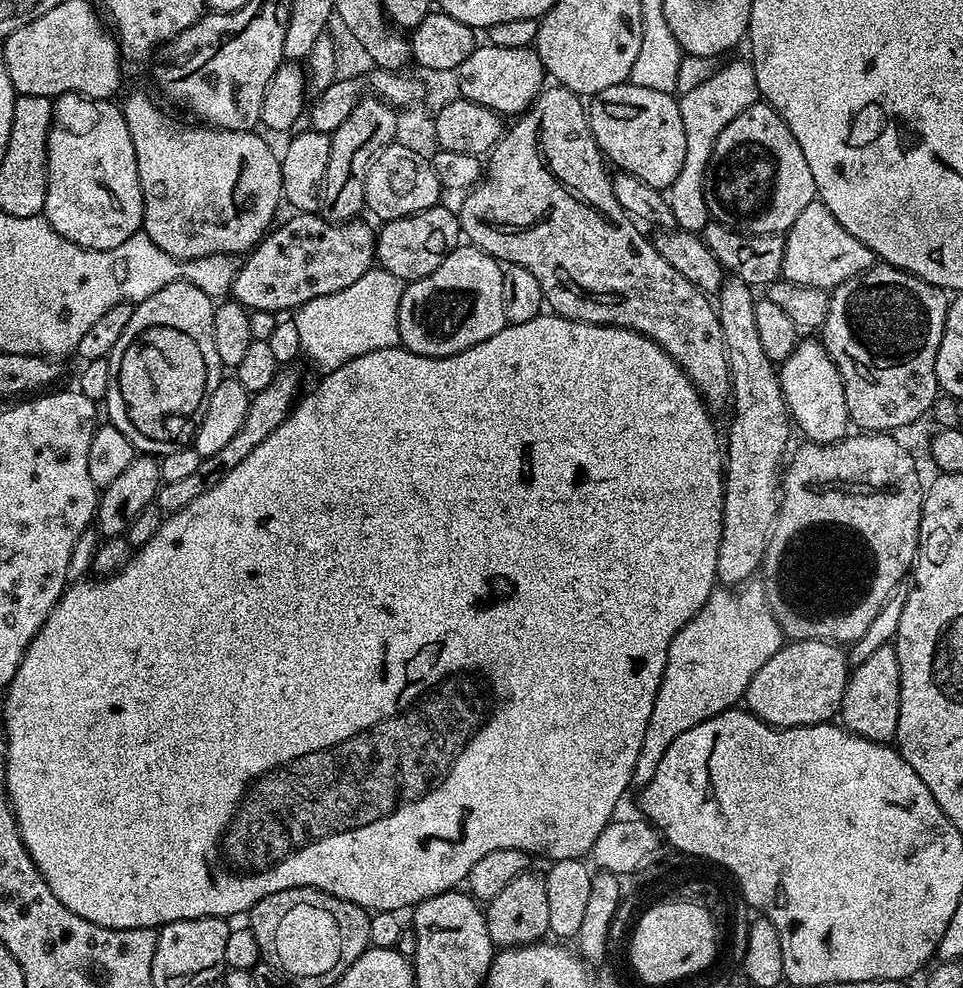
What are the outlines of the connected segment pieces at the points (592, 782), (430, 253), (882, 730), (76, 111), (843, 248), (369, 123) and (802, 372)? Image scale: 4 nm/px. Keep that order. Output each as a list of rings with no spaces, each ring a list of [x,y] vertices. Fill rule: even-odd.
[[[541,314],[541,315],[539,315],[539,316],[536,316],[536,317],[535,317],[535,318],[534,318],[534,319],[532,319],[532,320],[531,320],[531,321],[530,321],[530,322],[522,322],[522,323],[521,323],[521,324],[508,324],[508,325],[507,325],[507,326],[505,326],[505,328],[503,328],[503,329],[502,329],[502,330],[498,330],[498,334],[494,334],[494,338],[486,338],[486,342],[478,342],[478,346],[470,346],[470,347],[469,347],[469,348],[467,348],[467,349],[466,349],[466,350],[462,350],[462,351],[461,351],[461,352],[459,352],[459,353],[458,353],[458,354],[454,354],[454,355],[453,355],[453,356],[419,356],[419,355],[418,355],[418,354],[414,354],[414,353],[413,353],[413,352],[410,352],[410,351],[408,351],[408,349],[407,349],[407,348],[405,348],[405,347],[403,347],[403,346],[397,346],[397,347],[394,347],[394,348],[383,348],[383,349],[382,349],[382,350],[374,350],[374,351],[373,351],[373,352],[371,352],[371,353],[370,353],[370,354],[362,354],[362,355],[361,355],[361,356],[359,356],[359,357],[358,357],[358,358],[354,358],[354,359],[353,359],[353,360],[351,360],[351,361],[350,361],[350,362],[346,362],[346,363],[345,363],[345,364],[343,364],[343,365],[342,365],[342,367],[341,367],[341,368],[335,368],[335,370],[333,370],[333,371],[332,371],[332,372],[329,372],[329,373],[327,373],[327,375],[325,375],[325,376],[324,376],[324,377],[323,377],[323,378],[324,378],[324,379],[325,379],[325,380],[324,380],[324,381],[322,381],[322,382],[321,382],[321,384],[320,384],[320,385],[318,385],[318,386],[317,386],[317,388],[316,388],[316,389],[314,389],[314,390],[313,390],[313,392],[312,392],[312,393],[310,393],[310,394],[309,394],[309,396],[308,396],[308,397],[306,397],[306,398],[305,398],[305,400],[304,400],[304,401],[302,401],[302,400],[303,400],[303,399],[301,399],[301,400],[300,400],[300,401],[299,401],[299,403],[297,403],[297,404],[296,404],[296,405],[295,405],[295,407],[293,407],[293,409],[292,409],[292,411],[291,411],[291,412],[289,412],[289,414],[288,414],[288,418],[287,418],[287,419],[286,419],[286,420],[283,420],[283,421],[282,421],[282,423],[281,423],[281,424],[280,424],[280,425],[279,425],[279,426],[278,426],[278,430],[274,430],[274,434],[270,434],[270,438],[266,438],[266,442],[262,442],[262,446],[254,446],[254,450],[250,450],[250,454],[246,454],[246,458],[242,458],[242,462],[238,462],[238,466],[234,466],[234,470],[230,470],[230,474],[226,474],[226,478],[222,478],[222,482],[218,482],[218,486],[214,486],[214,490],[206,490],[206,494],[202,494],[202,498],[194,498],[194,502],[190,502],[190,506],[186,506],[186,507],[185,507],[185,508],[183,508],[183,509],[182,509],[182,510],[178,510],[178,511],[177,511],[177,512],[173,512],[173,513],[171,513],[171,515],[169,515],[169,516],[168,516],[168,517],[167,517],[167,519],[165,519],[165,520],[168,520],[168,521],[166,521],[166,522],[165,522],[165,524],[164,524],[164,525],[162,525],[162,526],[161,526],[161,528],[160,528],[160,529],[158,529],[158,530],[157,530],[157,532],[156,532],[156,533],[154,533],[154,534],[153,534],[153,536],[152,536],[152,537],[150,537],[150,538],[149,538],[149,540],[148,540],[148,541],[146,541],[146,542],[145,542],[145,544],[144,544],[144,545],[142,545],[142,546],[141,546],[141,548],[140,548],[140,549],[138,549],[138,550],[137,550],[137,549],[135,549],[135,552],[134,552],[134,556],[135,556],[135,558],[134,558],[134,559],[133,559],[133,560],[132,560],[132,561],[130,561],[130,563],[128,563],[128,565],[127,565],[127,566],[126,566],[126,567],[124,567],[124,568],[123,568],[123,570],[121,570],[121,572],[116,572],[116,573],[114,573],[114,575],[113,575],[113,576],[105,576],[105,577],[103,577],[103,578],[85,578],[85,579],[83,579],[83,580],[81,580],[81,581],[79,581],[79,582],[72,582],[72,583],[69,583],[69,585],[68,585],[68,587],[67,587],[67,588],[65,588],[65,589],[64,589],[64,594],[63,594],[63,596],[61,596],[61,597],[60,597],[60,601],[58,601],[58,602],[57,602],[57,603],[56,603],[56,604],[55,604],[55,605],[54,605],[54,606],[53,606],[53,607],[52,607],[52,613],[50,613],[50,614],[49,614],[49,615],[48,615],[48,621],[49,621],[49,623],[47,623],[47,624],[44,624],[44,625],[43,625],[43,627],[41,627],[41,628],[40,628],[40,630],[39,630],[39,632],[38,632],[38,634],[37,634],[37,635],[36,635],[36,637],[35,637],[35,639],[33,639],[33,640],[32,640],[32,644],[31,644],[31,646],[29,646],[29,648],[28,648],[28,650],[27,650],[27,652],[25,652],[25,654],[24,654],[24,658],[23,658],[23,660],[21,660],[21,662],[20,662],[20,668],[19,668],[19,670],[17,670],[17,671],[16,671],[16,676],[15,676],[15,677],[14,677],[14,679],[12,679],[12,683],[11,683],[11,684],[9,684],[9,685],[8,685],[8,687],[7,687],[7,689],[6,689],[6,695],[8,695],[8,700],[9,700],[9,702],[10,702],[10,703],[12,703],[12,723],[10,723],[10,724],[9,724],[9,726],[8,726],[8,737],[6,737],[6,743],[7,743],[7,745],[8,745],[8,755],[7,755],[7,759],[8,759],[8,761],[7,761],[7,763],[8,763],[8,762],[9,762],[9,764],[8,764],[8,773],[6,773],[6,774],[5,774],[5,776],[4,776],[4,780],[5,780],[5,782],[6,782],[6,783],[8,783],[8,785],[6,785],[6,791],[7,791],[7,793],[8,793],[8,798],[9,798],[9,801],[10,801],[10,803],[11,803],[11,805],[12,805],[12,807],[13,807],[13,809],[15,809],[15,813],[16,813],[16,827],[17,827],[17,828],[19,828],[19,829],[20,829],[20,837],[21,837],[21,838],[23,838],[23,840],[24,840],[24,845],[25,845],[25,846],[27,846],[27,848],[28,848],[28,853],[29,853],[29,854],[30,854],[30,855],[31,855],[31,856],[32,856],[32,861],[34,861],[34,863],[35,863],[35,864],[36,864],[36,866],[37,866],[37,868],[39,868],[39,870],[40,870],[40,872],[41,872],[41,874],[42,874],[42,875],[44,875],[44,880],[45,880],[45,882],[47,882],[47,883],[48,883],[48,885],[49,885],[49,886],[50,886],[50,890],[51,890],[51,891],[52,891],[52,892],[53,892],[53,893],[54,893],[54,895],[55,895],[55,896],[56,896],[56,897],[57,897],[57,898],[58,898],[58,899],[60,899],[60,900],[61,900],[61,902],[63,902],[63,904],[64,904],[64,905],[65,905],[65,906],[67,906],[67,908],[68,908],[68,909],[69,909],[69,910],[71,910],[71,911],[72,911],[72,912],[73,912],[73,913],[74,913],[74,914],[78,914],[78,915],[79,915],[79,916],[81,916],[81,917],[82,917],[82,918],[86,918],[86,919],[87,919],[87,920],[89,920],[89,921],[90,921],[90,922],[94,922],[94,923],[95,923],[95,924],[97,924],[97,925],[98,925],[98,926],[102,926],[102,927],[103,927],[103,928],[155,928],[155,929],[157,929],[157,930],[159,930],[159,929],[161,929],[161,928],[163,928],[163,927],[164,927],[164,925],[166,925],[166,924],[173,924],[173,923],[174,923],[174,922],[182,922],[182,921],[183,921],[183,920],[197,920],[197,919],[198,919],[198,918],[210,918],[210,917],[211,917],[211,916],[218,916],[218,917],[221,917],[221,918],[233,918],[233,917],[232,917],[232,916],[240,916],[240,915],[242,915],[242,914],[243,914],[243,912],[249,912],[249,913],[251,913],[251,912],[252,912],[252,911],[253,911],[253,909],[255,909],[255,907],[256,907],[256,903],[258,903],[258,901],[260,901],[260,900],[264,900],[264,899],[266,899],[266,898],[267,898],[267,896],[273,896],[273,895],[274,895],[274,894],[278,894],[278,893],[279,893],[279,892],[285,892],[285,891],[286,891],[286,890],[290,890],[290,889],[291,889],[291,888],[317,888],[317,889],[318,889],[318,890],[319,890],[319,891],[320,891],[320,892],[325,892],[325,893],[326,893],[326,894],[330,894],[330,895],[331,895],[331,896],[337,896],[337,897],[338,897],[338,898],[342,898],[342,899],[343,899],[343,900],[345,900],[345,901],[346,901],[346,902],[354,902],[354,903],[355,903],[355,904],[356,904],[356,905],[358,905],[358,906],[359,906],[359,907],[360,907],[360,908],[367,908],[367,909],[369,909],[369,910],[371,910],[371,911],[372,911],[372,912],[400,912],[400,911],[401,911],[401,910],[405,910],[405,909],[404,909],[404,908],[408,908],[408,907],[409,907],[409,908],[408,908],[408,909],[411,909],[411,908],[412,908],[412,907],[413,907],[413,906],[415,906],[415,905],[417,905],[417,904],[420,904],[420,903],[421,903],[421,902],[422,902],[422,901],[423,901],[423,900],[425,900],[425,899],[426,899],[426,898],[434,898],[434,897],[435,897],[435,896],[437,896],[437,895],[438,895],[438,894],[442,894],[442,893],[443,893],[443,892],[451,892],[451,891],[453,891],[453,890],[456,890],[456,889],[459,889],[459,888],[460,888],[460,887],[461,887],[461,885],[463,885],[463,884],[464,884],[464,883],[465,883],[465,881],[467,881],[467,879],[468,879],[468,875],[469,875],[469,874],[470,874],[470,870],[471,870],[471,869],[472,869],[472,864],[473,864],[473,863],[474,863],[474,862],[478,862],[478,858],[483,858],[483,856],[484,856],[484,855],[486,855],[486,854],[491,854],[491,853],[492,853],[492,852],[493,852],[493,851],[494,851],[494,850],[522,850],[522,851],[523,851],[523,852],[526,852],[526,853],[529,853],[529,854],[531,854],[531,855],[532,855],[532,856],[533,856],[533,857],[536,857],[536,856],[548,856],[548,857],[547,857],[547,859],[548,859],[548,860],[549,860],[549,861],[554,861],[554,860],[579,860],[579,859],[581,859],[581,858],[584,858],[584,857],[587,857],[587,856],[588,856],[588,855],[589,855],[589,853],[591,853],[591,850],[592,850],[592,847],[593,847],[593,846],[594,846],[594,844],[595,844],[595,840],[596,840],[596,839],[597,839],[597,838],[598,838],[598,836],[599,836],[599,835],[600,835],[600,834],[602,834],[602,830],[603,830],[603,828],[604,828],[604,827],[606,827],[606,826],[607,826],[607,825],[608,825],[608,823],[609,823],[609,821],[611,821],[611,820],[612,820],[612,819],[613,819],[613,817],[615,817],[615,816],[616,816],[616,815],[617,815],[617,813],[615,813],[615,812],[616,812],[616,807],[618,807],[618,806],[619,806],[619,804],[620,804],[620,799],[622,799],[622,798],[623,798],[623,796],[624,796],[624,791],[626,791],[626,790],[627,790],[627,791],[629,791],[629,788],[630,788],[630,785],[631,785],[631,782],[632,782],[632,775],[633,775],[633,774],[634,774],[634,762],[638,762],[638,754],[639,754],[639,753],[640,753],[640,751],[641,751],[641,750],[642,750],[642,738],[646,738],[646,726],[647,726],[647,725],[648,725],[648,723],[649,723],[649,722],[650,722],[650,710],[654,710],[654,698],[655,698],[655,697],[656,697],[656,691],[657,691],[657,690],[658,690],[658,686],[659,686],[659,685],[660,685],[660,683],[661,683],[661,682],[662,682],[662,674],[663,674],[663,673],[664,673],[664,671],[665,671],[665,670],[666,670],[666,658],[667,658],[667,657],[668,657],[668,651],[669,651],[669,650],[670,650],[670,642],[671,642],[671,641],[672,641],[672,640],[673,640],[673,638],[674,638],[674,637],[675,637],[675,636],[676,636],[676,635],[677,635],[677,634],[678,634],[678,630],[682,630],[682,626],[686,626],[686,622],[690,622],[690,621],[691,621],[691,620],[692,620],[692,619],[693,619],[693,618],[695,618],[695,617],[696,617],[696,615],[697,615],[697,614],[698,614],[698,610],[702,610],[702,606],[703,606],[703,605],[704,605],[704,603],[706,603],[706,602],[707,602],[707,601],[708,601],[708,599],[709,599],[709,598],[710,598],[710,594],[711,594],[711,593],[712,593],[712,590],[713,590],[713,588],[715,588],[715,587],[717,587],[717,584],[718,584],[718,581],[717,581],[717,578],[716,578],[716,571],[717,571],[717,570],[718,570],[718,546],[719,546],[719,545],[720,545],[720,543],[721,543],[721,542],[722,542],[722,522],[723,522],[723,521],[724,521],[724,474],[725,474],[725,469],[724,469],[724,468],[723,468],[723,467],[721,467],[721,465],[720,465],[720,468],[719,468],[719,466],[718,466],[718,465],[716,465],[716,424],[715,424],[715,422],[714,422],[714,421],[712,421],[712,420],[711,420],[711,418],[710,418],[710,417],[708,417],[708,412],[710,412],[710,408],[709,408],[709,405],[707,405],[707,404],[705,404],[705,403],[704,403],[704,401],[703,401],[703,400],[701,400],[701,399],[700,399],[700,393],[699,393],[699,392],[697,392],[697,390],[696,390],[696,388],[695,388],[695,386],[694,386],[694,385],[693,385],[693,384],[692,384],[692,379],[691,379],[691,378],[690,378],[690,377],[689,377],[689,376],[688,376],[688,375],[686,375],[686,374],[685,374],[685,373],[684,373],[684,372],[683,372],[683,370],[682,370],[682,369],[680,369],[680,368],[679,368],[679,367],[678,367],[678,366],[677,366],[677,365],[676,365],[676,363],[674,363],[674,362],[673,362],[673,361],[672,361],[672,359],[671,359],[671,358],[670,358],[670,354],[666,354],[666,353],[665,353],[665,352],[664,352],[664,351],[663,351],[663,350],[661,350],[661,349],[660,349],[660,348],[659,348],[659,347],[658,347],[658,345],[656,345],[656,344],[655,344],[655,343],[654,343],[654,341],[653,341],[653,340],[651,340],[651,339],[650,339],[650,338],[646,338],[646,337],[645,337],[645,336],[643,336],[643,335],[642,335],[642,334],[638,334],[638,333],[637,333],[637,332],[635,332],[635,331],[634,331],[634,330],[630,330],[630,329],[629,329],[629,328],[615,328],[615,327],[614,327],[614,326],[610,326],[610,325],[609,325],[609,324],[587,324],[587,323],[586,323],[586,322],[582,322],[582,321],[581,321],[581,320],[567,320],[567,319],[566,319],[566,318],[565,318],[565,316],[557,316],[557,315],[555,315],[555,314]]]
[[[445,206],[427,208],[413,216],[389,220],[379,229],[376,238],[376,260],[399,280],[421,280],[426,274],[438,270],[442,262],[461,243],[460,217]]]
[[[892,644],[874,650],[862,666],[852,668],[848,685],[842,694],[838,720],[854,736],[861,736],[879,744],[891,745],[898,730],[898,710],[900,709],[900,671],[896,649]]]
[[[64,92],[52,106],[52,128],[48,132],[48,193],[42,213],[62,238],[92,252],[122,246],[126,238],[141,231],[144,194],[140,185],[134,142],[121,105],[112,100],[91,100],[79,92]]]
[[[819,198],[810,202],[794,226],[790,226],[784,236],[784,271],[783,279],[797,284],[798,286],[814,286],[831,290],[837,288],[842,282],[859,276],[867,268],[871,268],[874,257],[870,249],[860,241]]]
[[[368,94],[361,98],[350,110],[350,118],[338,126],[338,130],[331,132],[332,145],[330,146],[330,162],[326,166],[326,178],[324,179],[324,190],[322,193],[322,215],[324,219],[332,221],[333,224],[352,222],[361,211],[365,211],[366,205],[364,195],[366,194],[366,174],[370,170],[372,160],[383,148],[388,147],[396,138],[397,109],[387,101],[375,94]]]
[[[816,338],[804,339],[797,343],[790,358],[786,358],[779,365],[782,394],[788,407],[791,423],[795,427],[796,424],[800,427],[805,441],[813,444],[833,444],[844,439],[850,432],[842,378],[838,374],[838,366],[834,366],[823,343]]]

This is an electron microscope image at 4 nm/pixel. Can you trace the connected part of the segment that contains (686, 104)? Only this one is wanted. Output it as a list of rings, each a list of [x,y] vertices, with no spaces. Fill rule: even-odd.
[[[734,60],[730,64],[721,65],[714,74],[697,86],[694,90],[679,97],[679,113],[686,133],[686,158],[683,159],[682,170],[666,190],[667,200],[676,225],[681,231],[701,233],[710,222],[705,200],[705,178],[709,160],[713,154],[718,134],[750,105],[759,103],[757,75],[752,64],[747,60]]]

